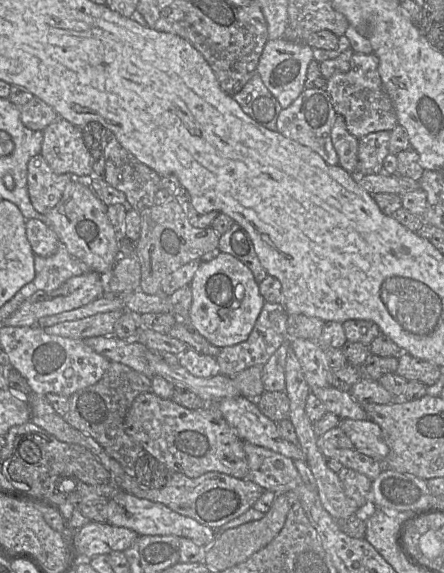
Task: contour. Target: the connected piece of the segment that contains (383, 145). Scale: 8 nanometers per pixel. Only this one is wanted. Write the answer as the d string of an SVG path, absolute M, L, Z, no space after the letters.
M377 131L359 139L358 175L383 172L383 162L389 154L390 135L390 131Z

